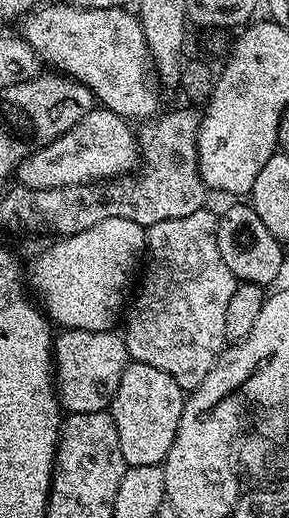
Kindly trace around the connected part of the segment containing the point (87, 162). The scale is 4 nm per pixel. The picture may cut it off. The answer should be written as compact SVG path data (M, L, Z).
M96 107L88 115L84 115L84 119L76 123L76 127L64 131L64 135L38 149L32 156L25 157L18 167L17 184L27 189L59 189L127 176L133 170L130 168L140 161L140 141L138 149L138 141L134 138L130 125L131 122L127 118L116 115L111 109Z

